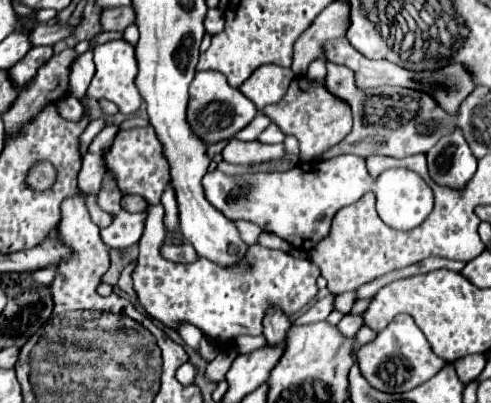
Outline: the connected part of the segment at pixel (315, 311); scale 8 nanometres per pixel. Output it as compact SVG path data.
M331 295L331 297L323 297L323 299L319 299L319 301L317 301L305 315L301 315L301 317L295 321L295 325L315 323L315 321L323 321L323 319L327 319L329 313L333 311L333 301L335 301L333 295Z

